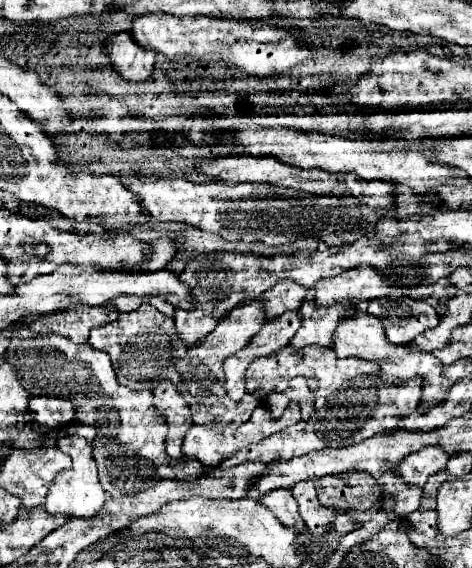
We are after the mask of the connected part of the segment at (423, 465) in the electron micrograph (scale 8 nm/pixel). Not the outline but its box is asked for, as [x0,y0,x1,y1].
[392,445,452,487]

